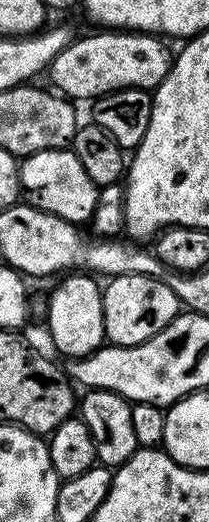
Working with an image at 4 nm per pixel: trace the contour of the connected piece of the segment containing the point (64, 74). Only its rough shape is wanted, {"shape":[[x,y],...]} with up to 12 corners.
{"shape":[[101,29],[49,64],[62,96],[152,92],[173,68],[156,34]]}

